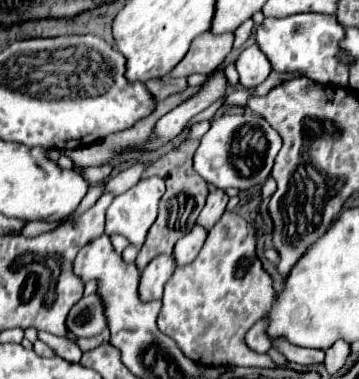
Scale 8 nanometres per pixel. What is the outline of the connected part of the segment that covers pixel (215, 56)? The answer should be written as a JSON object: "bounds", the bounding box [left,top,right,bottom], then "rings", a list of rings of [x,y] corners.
{"bounds":[171,33,233,77],"rings":[[[203,33],[199,35],[193,43],[187,55],[175,65],[171,71],[171,77],[189,77],[193,73],[207,75],[221,67],[223,59],[229,55],[233,45],[233,33],[223,33],[223,35],[213,35],[213,33]]]}

